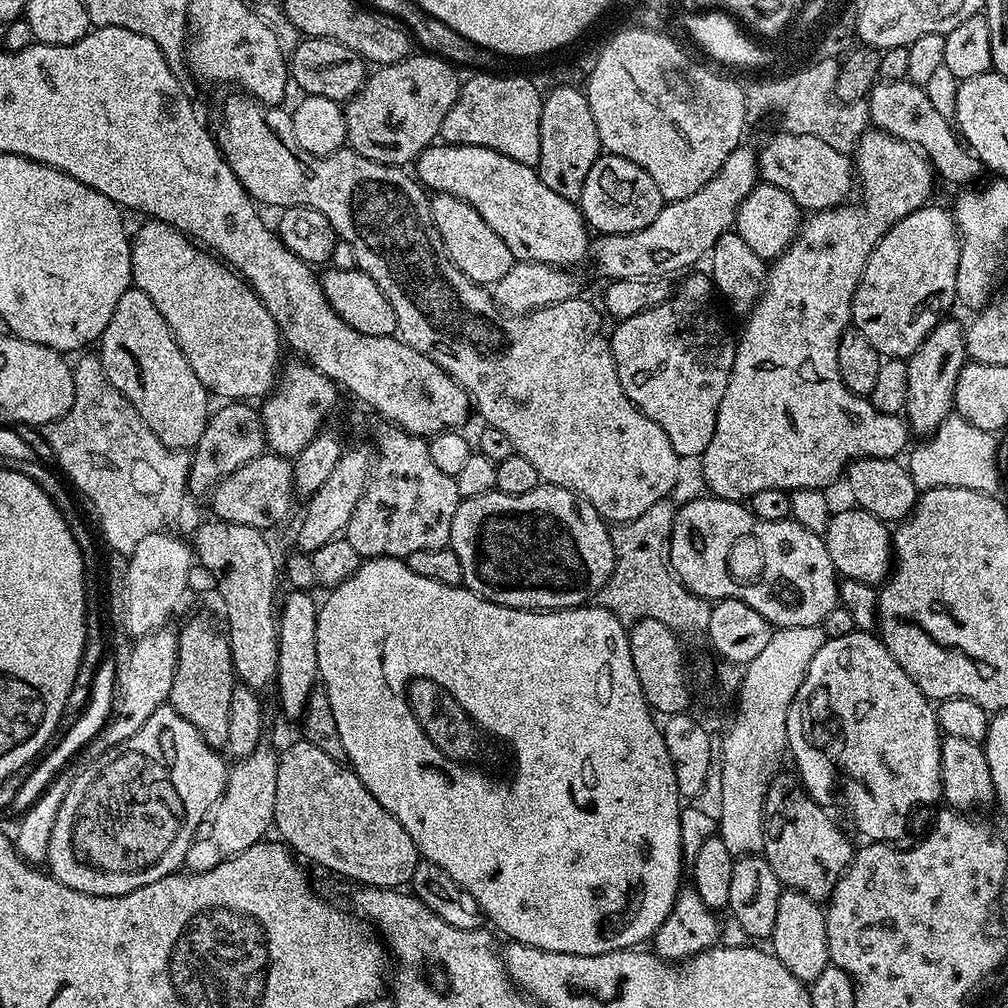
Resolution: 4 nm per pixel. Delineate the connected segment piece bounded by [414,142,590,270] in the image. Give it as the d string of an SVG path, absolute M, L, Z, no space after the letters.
M433 143L414 161L414 176L425 189L433 193L449 192L454 198L462 198L486 221L486 226L510 246L513 261L529 260L553 264L555 268L571 269L571 264L580 264L590 252L590 229L584 223L584 214L573 201L562 198L562 194L554 194L546 182L542 182L536 168L526 166L522 162L514 162L514 158L506 158L506 154L498 154L498 150L490 150L486 146L466 146L465 144Z

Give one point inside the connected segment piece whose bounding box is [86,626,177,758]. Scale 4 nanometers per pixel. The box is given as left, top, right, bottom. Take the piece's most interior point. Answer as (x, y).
(144, 682)

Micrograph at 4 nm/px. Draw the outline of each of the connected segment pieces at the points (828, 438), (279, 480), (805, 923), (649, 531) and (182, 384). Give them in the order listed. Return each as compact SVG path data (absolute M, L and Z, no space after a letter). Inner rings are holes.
M868 130L857 142L854 149L854 176L858 181L858 192L860 188L860 204L845 202L837 204L835 208L824 208L821 212L811 213L801 223L800 231L797 232L791 246L771 261L767 269L763 288L760 295L752 304L747 313L748 321L744 324L744 333L736 340L736 357L734 366L730 370L730 382L726 386L726 394L722 394L722 406L718 406L718 418L714 426L714 438L710 438L710 446L706 446L702 463L704 463L704 480L708 483L707 491L721 500L747 501L758 490L774 490L782 488L795 490L797 488L819 488L828 490L828 487L836 479L845 475L846 469L853 460L862 458L886 458L895 460L909 447L910 429L903 415L891 416L882 414L872 405L871 399L863 396L855 396L852 391L842 382L842 374L838 370L838 342L843 332L849 331L852 322L852 303L858 282L862 278L862 270L878 242L885 236L899 220L906 218L914 210L925 207L932 196L932 178L934 171L927 156L915 145L909 144L890 133L879 130Z
M265 454L238 466L228 476L216 481L210 489L211 515L227 524L241 524L251 528L269 530L280 524L292 512L292 460L286 456Z
M781 891L778 898L778 914L774 918L774 930L770 937L770 948L774 955L799 980L816 980L830 966L828 939L826 938L826 912L817 901L801 892Z
M671 499L654 502L654 506L650 506L650 510L646 510L646 514L634 518L629 524L618 524L611 529L616 565L606 582L606 586L601 588L598 593L598 604L599 607L610 610L628 626L635 624L637 620L642 618L654 618L657 622L666 622L666 626L670 626L672 631L677 634L683 634L683 632L704 634L708 630L712 604L688 591L676 579L676 574L672 571L666 555L668 538L672 534L672 521L674 519L674 504L672 503Z
M130 287L126 290L126 294L122 294L122 298L118 298L118 306L106 330L100 335L99 348L98 359L104 367L106 378L127 398L130 406L138 410L142 422L150 426L158 442L162 442L168 450L195 449L196 443L200 441L208 425L210 393L202 386L202 382L198 382L198 374L194 374L190 362L186 362L186 354L182 354L178 342L170 334L166 318L158 314L158 306L154 306L154 302L150 302L149 296L142 294L140 288Z

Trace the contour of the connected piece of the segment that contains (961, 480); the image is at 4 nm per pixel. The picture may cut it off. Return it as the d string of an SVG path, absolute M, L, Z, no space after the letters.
M955 414L948 416L936 432L921 439L917 443L920 445L907 453L906 467L914 478L914 486L918 490L961 488L995 493L1000 484L1000 472L996 469L996 439L993 433L978 430L978 426L966 422L966 418Z

